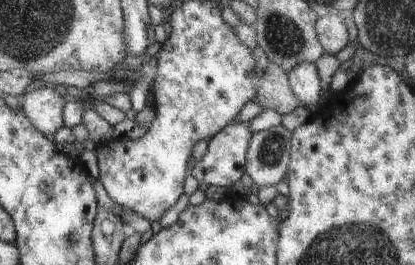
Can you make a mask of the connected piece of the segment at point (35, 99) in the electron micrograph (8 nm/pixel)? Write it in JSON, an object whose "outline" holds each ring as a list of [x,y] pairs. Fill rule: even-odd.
{"outline":[[[39,84],[21,97],[20,104],[35,128],[53,139],[55,132],[65,124],[63,108],[68,100],[62,89]]]}

